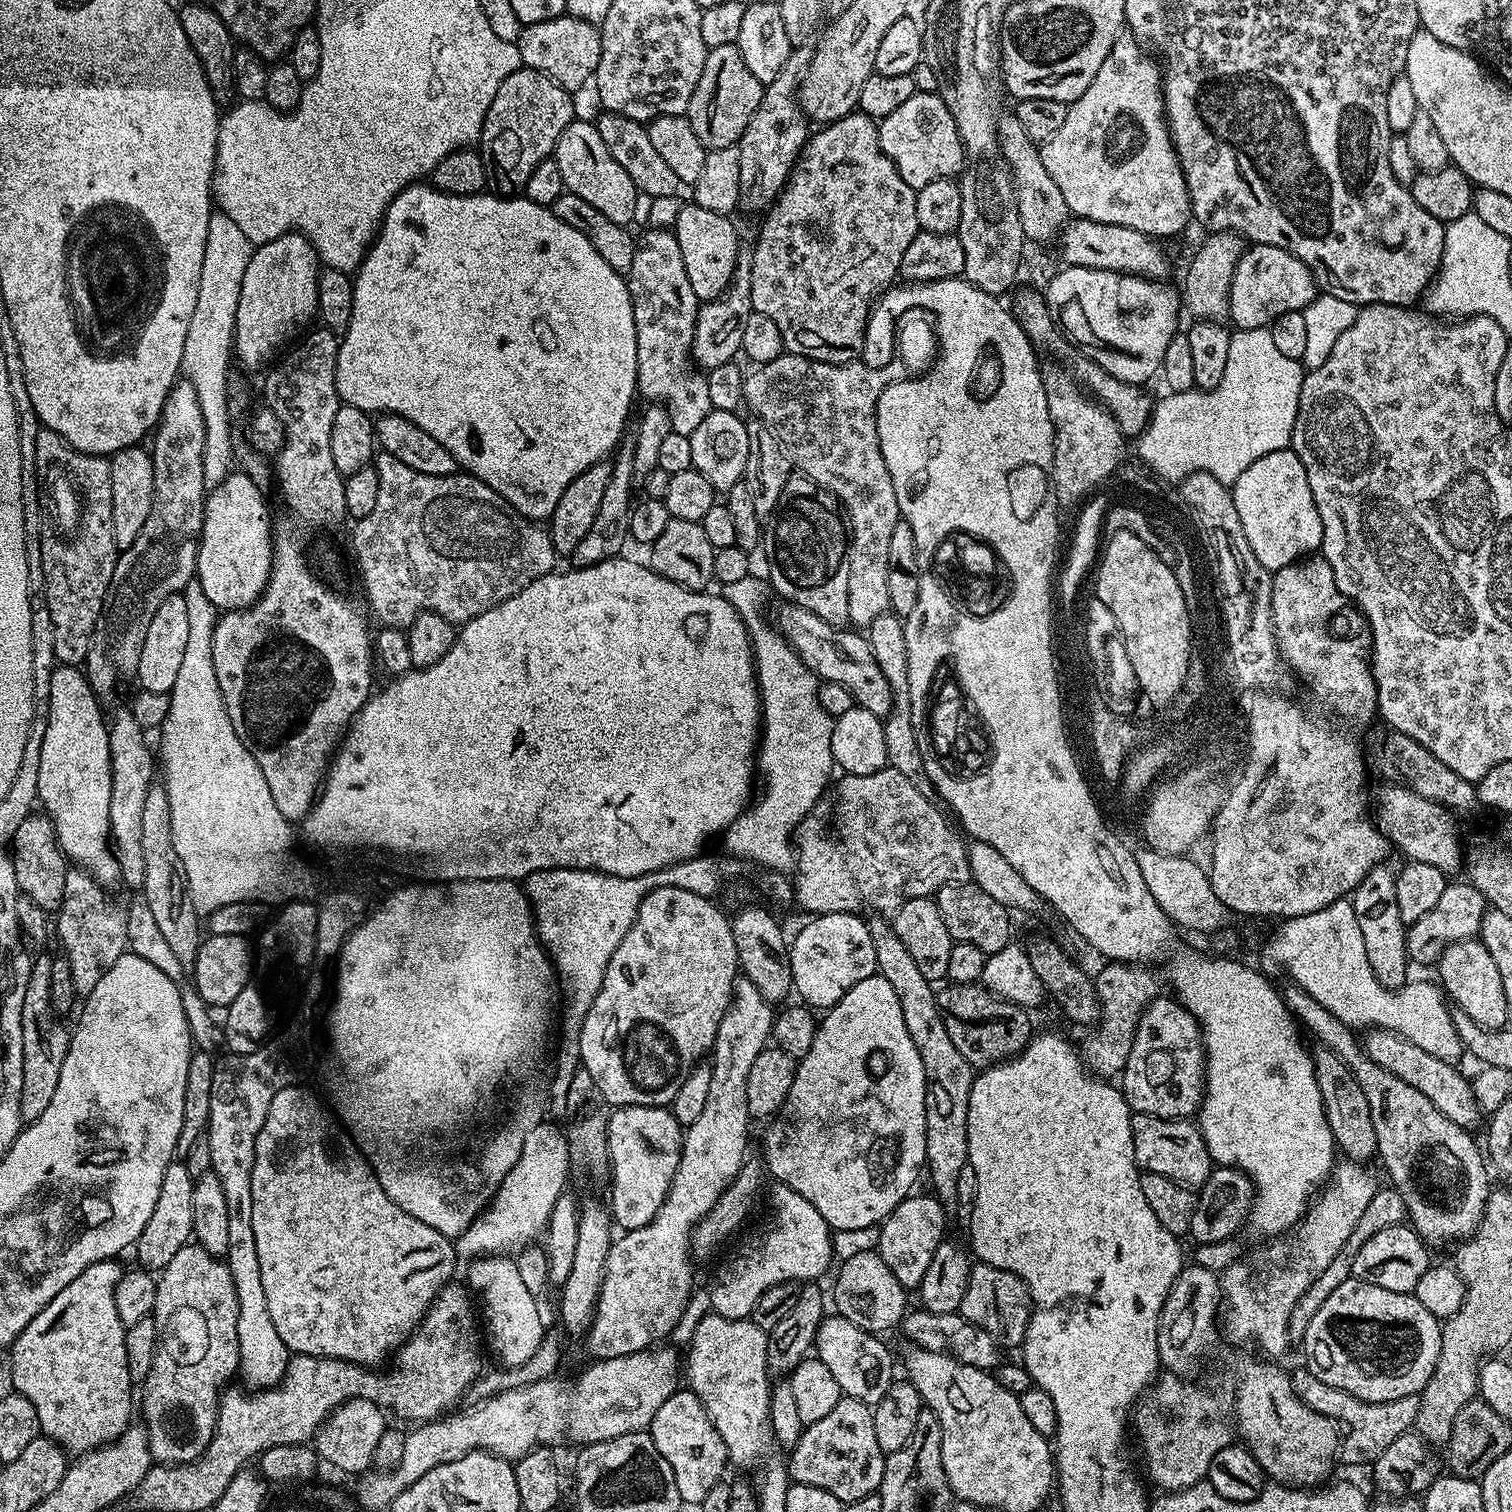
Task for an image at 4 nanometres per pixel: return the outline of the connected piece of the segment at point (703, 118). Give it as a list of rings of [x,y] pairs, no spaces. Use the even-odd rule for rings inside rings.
[[[735,44],[708,49],[702,78],[698,78],[698,86],[694,86],[686,113],[690,126],[694,126],[694,134],[698,134],[705,149],[739,145],[750,118],[762,102],[764,90],[765,85],[760,84],[758,78],[750,74],[746,62],[742,62],[742,54]]]

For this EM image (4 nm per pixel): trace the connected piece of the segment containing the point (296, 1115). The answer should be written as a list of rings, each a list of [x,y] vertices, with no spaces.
[[[293,1086],[274,1094],[274,1102],[270,1102],[270,1110],[266,1110],[266,1122],[262,1122],[262,1130],[258,1134],[254,1150],[254,1170],[250,1182],[254,1198],[254,1247],[258,1249],[258,1266],[262,1266],[266,1310],[270,1310],[274,1330],[278,1330],[278,1338],[282,1338],[289,1353],[325,1356],[328,1360],[344,1360],[348,1364],[361,1366],[380,1366],[384,1359],[387,1361],[420,1327],[428,1313],[428,1307],[436,1301],[436,1295],[455,1277],[452,1275],[456,1272],[456,1264],[458,1265],[456,1245],[449,1237],[438,1234],[438,1230],[426,1226],[426,1222],[418,1222],[418,1218],[406,1214],[402,1206],[388,1197],[371,1164],[356,1147],[352,1137],[339,1127],[332,1128],[328,1121],[329,1113],[324,1113],[314,1101],[307,1100],[302,1089],[303,1087]]]

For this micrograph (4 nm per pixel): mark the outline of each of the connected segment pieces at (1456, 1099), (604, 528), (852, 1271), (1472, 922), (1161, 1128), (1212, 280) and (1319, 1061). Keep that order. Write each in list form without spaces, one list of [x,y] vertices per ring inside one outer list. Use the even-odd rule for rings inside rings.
[[[1372,1030],[1365,1036],[1368,1037],[1363,1037],[1362,1040],[1364,1053],[1378,1067],[1394,1074],[1402,1082],[1414,1086],[1414,1090],[1420,1090],[1422,1094],[1426,1094],[1426,1098],[1430,1098],[1430,1102],[1434,1102],[1437,1110],[1446,1114],[1446,1118],[1450,1118],[1450,1122],[1469,1130],[1476,1130],[1482,1119],[1482,1113],[1474,1098],[1471,1079],[1467,1075],[1464,1077],[1462,1073],[1456,1072],[1460,1071],[1457,1065],[1442,1062],[1440,1058],[1434,1058],[1434,1054],[1426,1054],[1426,1050],[1414,1046],[1414,1042],[1393,1032]]]
[[[628,434],[621,439],[611,461],[612,475],[606,482],[606,491],[602,494],[602,502],[598,505],[598,514],[594,518],[588,533],[583,536],[582,542],[574,546],[570,557],[571,563],[578,568],[585,568],[591,564],[597,564],[603,560],[611,560],[624,548],[624,543],[629,543],[628,516],[633,510],[632,480],[637,479],[634,470],[634,448],[636,446],[635,435]]]
[[[879,1251],[854,1254],[854,1258],[846,1258],[839,1267],[840,1273],[836,1276],[832,1292],[830,1288],[830,1300],[836,1303],[835,1311],[839,1316],[854,1322],[854,1326],[862,1330],[877,1334],[885,1334],[903,1321],[909,1307],[909,1293],[902,1282],[890,1274],[890,1266],[882,1262]]]
[[[1449,882],[1446,890],[1442,890],[1442,898],[1438,898],[1434,910],[1422,914],[1422,918],[1418,918],[1418,922],[1407,925],[1409,961],[1413,965],[1435,965],[1452,944],[1459,940],[1471,940],[1479,933],[1485,911],[1485,898],[1477,888],[1467,882],[1461,882],[1461,884]]]
[[[1137,1112],[1132,1118],[1132,1137],[1134,1138],[1136,1167],[1145,1172],[1160,1174],[1162,1178],[1170,1178],[1174,1182],[1185,1184],[1187,1188],[1193,1190],[1199,1190],[1212,1172],[1214,1161],[1212,1155],[1206,1150],[1206,1142],[1202,1138],[1199,1127],[1187,1119],[1163,1120],[1160,1116]]]
[[[1214,232],[1205,237],[1184,272],[1182,304],[1187,315],[1189,312],[1196,320],[1224,322],[1229,319],[1230,286],[1234,278],[1234,270],[1244,257],[1246,241],[1244,237],[1237,236],[1234,232]]]
[[[1317,1047],[1312,1052],[1312,1062],[1318,1080],[1318,1090],[1322,1090],[1322,1106],[1326,1110],[1326,1122],[1330,1126],[1332,1140],[1337,1149],[1347,1159],[1357,1162],[1368,1162],[1377,1155],[1376,1135],[1374,1134],[1374,1118],[1370,1118],[1370,1102],[1366,1102],[1366,1094],[1362,1094],[1362,1086],[1354,1078],[1352,1071],[1338,1058],[1338,1054],[1329,1048]]]

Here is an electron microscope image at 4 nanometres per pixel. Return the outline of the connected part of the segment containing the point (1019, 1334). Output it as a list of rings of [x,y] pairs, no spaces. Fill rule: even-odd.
[[[976,1262],[972,1265],[959,1313],[974,1322],[974,1326],[982,1326],[982,1330],[986,1330],[1001,1349],[1019,1349],[1032,1317],[1032,1296],[1028,1293],[1028,1285],[1023,1284],[1013,1272]]]

